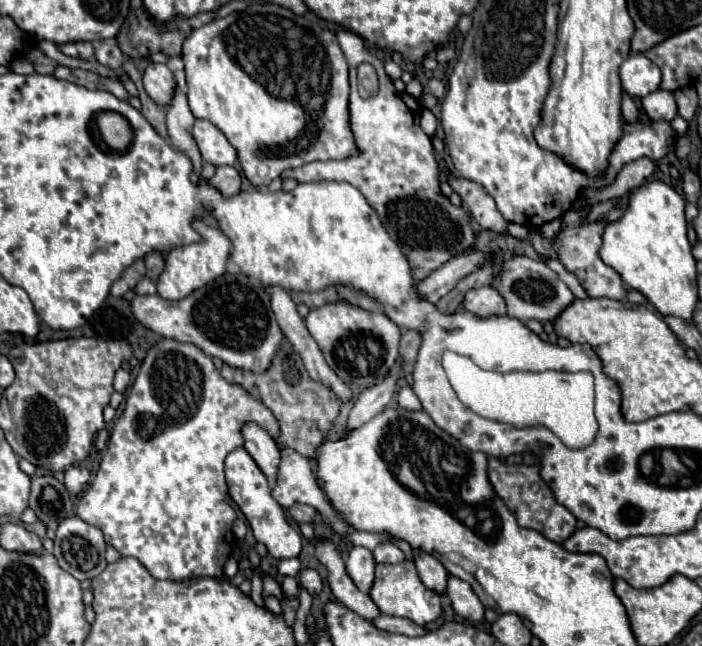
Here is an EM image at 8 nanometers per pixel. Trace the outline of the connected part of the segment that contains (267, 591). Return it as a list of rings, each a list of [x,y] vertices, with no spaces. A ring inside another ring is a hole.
[[[264,573],[264,575],[262,575],[262,581],[263,581],[263,597],[272,595],[276,597],[279,601],[282,601],[284,599],[281,586],[278,584],[276,580],[270,577],[268,573]]]

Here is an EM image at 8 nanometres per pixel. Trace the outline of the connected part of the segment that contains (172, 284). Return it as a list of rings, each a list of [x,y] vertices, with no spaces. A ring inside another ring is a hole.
[[[202,221],[194,223],[194,229],[204,237],[204,243],[192,243],[184,247],[176,247],[166,255],[166,267],[164,273],[160,275],[156,287],[158,295],[170,301],[178,301],[188,297],[188,293],[204,287],[208,281],[214,281],[216,277],[226,273],[226,261],[230,253],[230,241],[228,237],[214,225],[206,225]]]

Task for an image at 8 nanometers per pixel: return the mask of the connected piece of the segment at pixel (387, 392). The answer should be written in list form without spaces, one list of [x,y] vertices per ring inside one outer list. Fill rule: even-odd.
[[[398,359],[396,365],[392,367],[392,371],[388,373],[388,377],[384,379],[384,383],[378,383],[378,385],[370,387],[358,395],[358,399],[354,401],[354,407],[350,411],[348,423],[346,423],[348,431],[358,429],[360,425],[368,423],[374,415],[378,415],[392,401],[400,369],[402,369],[402,361]]]

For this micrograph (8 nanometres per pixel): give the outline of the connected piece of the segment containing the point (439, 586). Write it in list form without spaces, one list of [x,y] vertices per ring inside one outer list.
[[[420,549],[412,551],[414,555],[414,563],[418,569],[418,575],[422,579],[422,583],[438,593],[446,591],[446,581],[448,581],[448,571],[444,569],[444,565],[430,553],[424,553]]]

